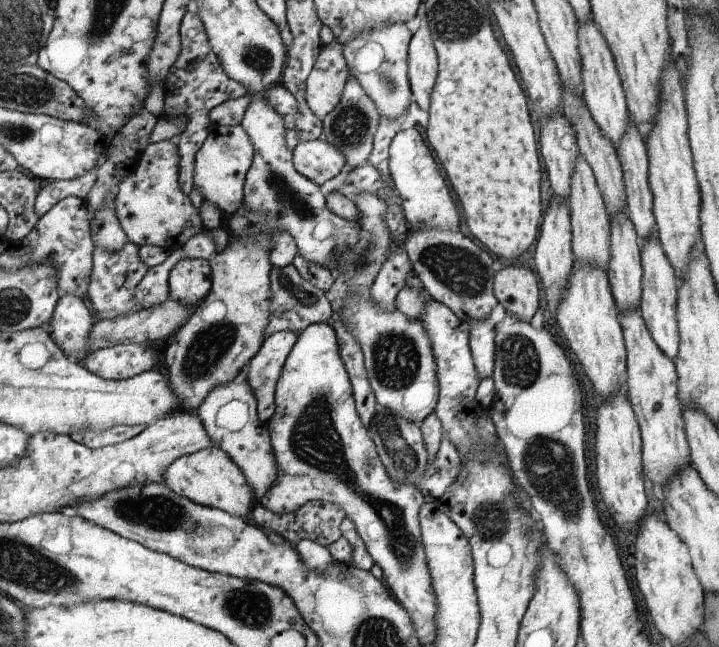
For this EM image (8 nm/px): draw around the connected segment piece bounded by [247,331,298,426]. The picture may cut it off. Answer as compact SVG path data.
M292 331L274 333L266 338L262 348L249 362L247 378L259 404L259 418L265 426L274 414L275 386L297 338Z

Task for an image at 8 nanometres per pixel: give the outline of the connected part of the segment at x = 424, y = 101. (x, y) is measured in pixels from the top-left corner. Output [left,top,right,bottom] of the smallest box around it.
[407,15,439,110]

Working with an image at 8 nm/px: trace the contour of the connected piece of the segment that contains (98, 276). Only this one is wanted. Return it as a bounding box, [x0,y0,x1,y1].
[87,242,148,319]

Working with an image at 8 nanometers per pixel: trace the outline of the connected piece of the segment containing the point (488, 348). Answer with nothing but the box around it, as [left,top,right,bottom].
[470,319,495,380]

